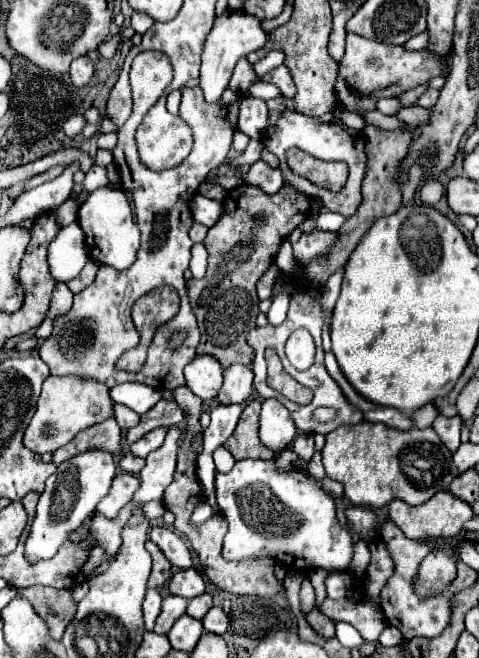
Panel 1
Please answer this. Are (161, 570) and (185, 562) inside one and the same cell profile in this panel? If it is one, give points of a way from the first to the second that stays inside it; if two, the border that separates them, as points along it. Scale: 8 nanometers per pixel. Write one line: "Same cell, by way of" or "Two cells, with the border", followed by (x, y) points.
Two cells, with the border (149, 540), (152, 540), (162, 550), (162, 553), (164, 553), (166, 559), (170, 561), (170, 563), (174, 566), (175, 569)

